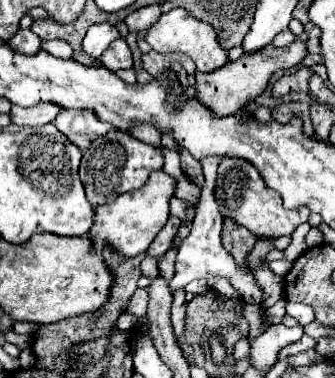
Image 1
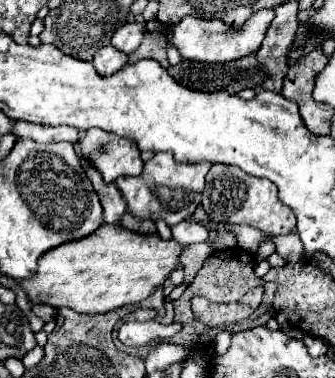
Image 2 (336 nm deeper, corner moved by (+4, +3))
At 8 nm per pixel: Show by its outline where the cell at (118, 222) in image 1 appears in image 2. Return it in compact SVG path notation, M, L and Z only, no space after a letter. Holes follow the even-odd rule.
M157 152L149 162L145 162L145 168L139 176L121 176L119 180L115 180L115 184L135 220L165 220L167 226L175 226L187 216L191 216L193 210L199 206L201 192L205 186L205 174L209 172L209 168L211 164L175 164L169 152Z

